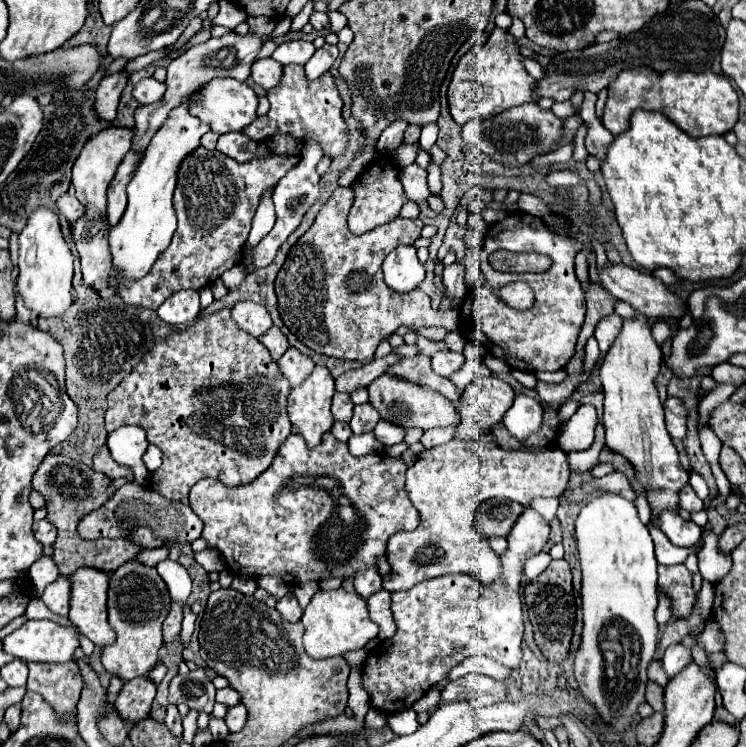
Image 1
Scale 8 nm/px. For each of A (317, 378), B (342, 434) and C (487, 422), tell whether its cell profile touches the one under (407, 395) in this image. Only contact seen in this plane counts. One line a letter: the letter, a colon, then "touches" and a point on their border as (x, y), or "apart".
A: apart
B: apart
C: touches (458, 414)

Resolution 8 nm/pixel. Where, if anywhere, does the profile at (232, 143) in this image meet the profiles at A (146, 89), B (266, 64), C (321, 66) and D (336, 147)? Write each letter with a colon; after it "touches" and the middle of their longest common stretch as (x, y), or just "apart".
A: apart
B: apart
C: apart
D: touches (251, 139)

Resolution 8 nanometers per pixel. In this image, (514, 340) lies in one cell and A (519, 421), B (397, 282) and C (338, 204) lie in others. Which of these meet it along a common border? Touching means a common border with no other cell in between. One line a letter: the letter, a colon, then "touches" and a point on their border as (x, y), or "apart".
A: apart
B: apart
C: touches (458, 319)

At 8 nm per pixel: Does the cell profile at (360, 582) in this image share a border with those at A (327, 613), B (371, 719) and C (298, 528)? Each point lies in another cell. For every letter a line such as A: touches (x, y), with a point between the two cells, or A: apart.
A: touches (360, 595)
B: apart
C: touches (362, 571)

